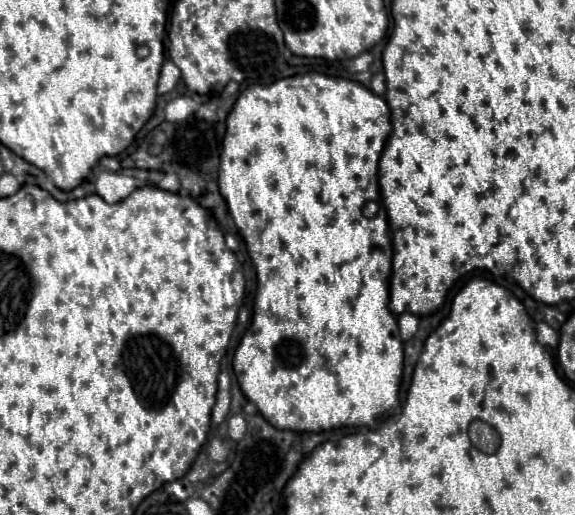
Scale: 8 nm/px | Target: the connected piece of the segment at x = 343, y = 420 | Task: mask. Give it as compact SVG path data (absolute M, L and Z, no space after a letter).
M311 71L311 73L305 73L305 75L293 75L293 77L285 77L285 79L279 79L271 85L249 85L235 101L231 113L227 115L227 133L225 133L225 139L223 139L223 151L221 151L221 165L219 165L219 191L223 195L223 199L227 201L227 207L229 207L229 213L241 233L241 237L245 239L247 243L247 251L249 251L249 257L255 265L255 271L257 271L257 281L259 281L259 287L257 287L257 297L253 301L253 317L251 317L251 325L245 333L245 337L241 339L237 351L235 351L235 357L233 357L233 371L235 375L239 375L239 385L245 393L245 397L249 401L253 401L261 415L271 423L275 425L277 429L301 429L301 431L323 431L323 429L335 429L335 427L341 427L341 425L355 425L355 423L367 423L383 413L391 413L395 407L397 407L397 391L399 391L399 383L401 383L401 373L403 373L403 341L399 337L399 327L397 327L397 319L393 317L393 313L389 311L389 275L391 275L391 257L393 257L393 251L391 251L391 245L389 245L389 235L387 235L387 215L385 215L385 207L383 207L383 201L381 201L381 193L379 193L379 183L377 183L377 163L379 163L379 155L381 155L381 149L389 137L389 129L391 129L391 123L387 121L389 117L389 107L385 103L383 97L375 95L373 91L369 91L367 87L361 87L361 83L357 81L351 81L351 79L339 79L339 77L327 77L323 73L317 73L317 71Z

